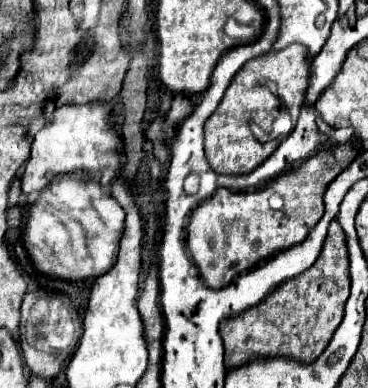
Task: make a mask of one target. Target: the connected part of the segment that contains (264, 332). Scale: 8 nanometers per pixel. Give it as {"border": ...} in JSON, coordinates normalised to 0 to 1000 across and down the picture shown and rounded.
{"border":[[[905,567],[872,660],[861,665],[851,691],[758,735],[720,768],[720,778],[601,830],[595,861],[611,887],[617,954],[720,923],[785,923],[818,938],[845,938],[851,923],[878,907],[878,887],[894,887],[905,856],[927,835],[943,768],[948,711],[938,603],[927,598],[927,582]]]}

